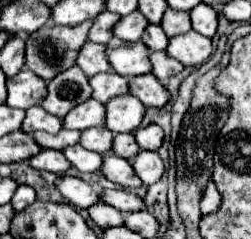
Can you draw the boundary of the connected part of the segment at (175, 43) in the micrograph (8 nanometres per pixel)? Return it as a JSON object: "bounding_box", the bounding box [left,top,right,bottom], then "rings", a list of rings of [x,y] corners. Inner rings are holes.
{"bounding_box":[167,31,213,67],"rings":[[[191,31],[179,37],[171,37],[167,53],[181,61],[185,67],[199,67],[207,63],[209,57],[213,55],[213,45],[209,37]]]}

